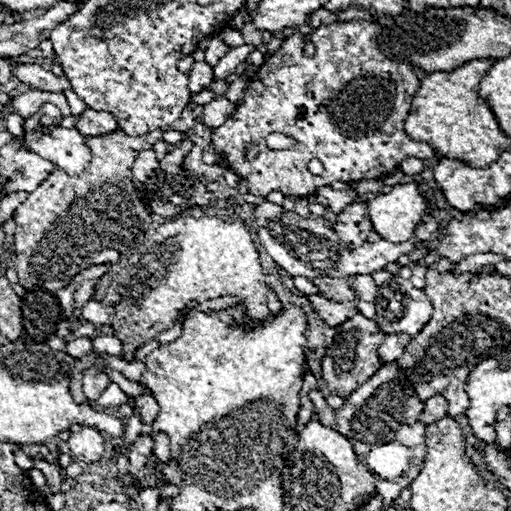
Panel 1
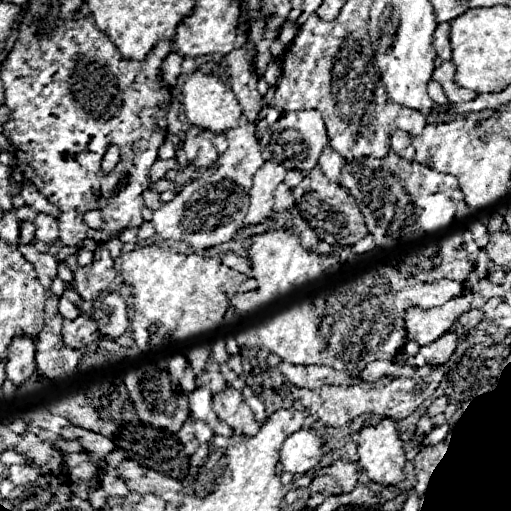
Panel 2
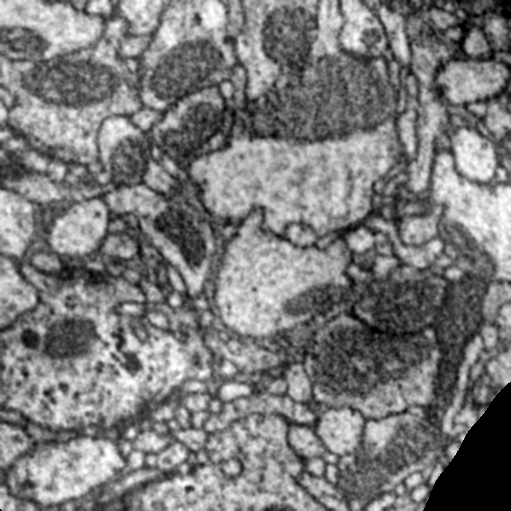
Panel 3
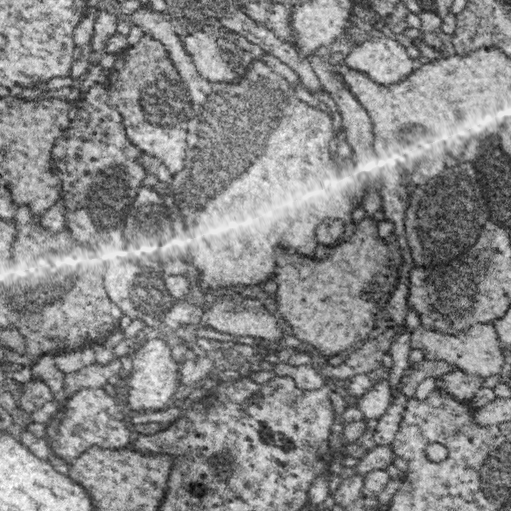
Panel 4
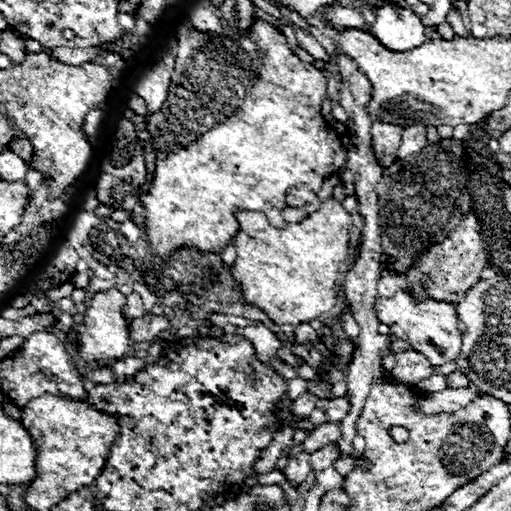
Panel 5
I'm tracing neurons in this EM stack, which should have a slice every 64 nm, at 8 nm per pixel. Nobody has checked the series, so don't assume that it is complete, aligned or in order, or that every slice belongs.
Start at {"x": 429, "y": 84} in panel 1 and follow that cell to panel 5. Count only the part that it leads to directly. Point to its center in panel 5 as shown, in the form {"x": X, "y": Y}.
{"x": 73, "y": 438}

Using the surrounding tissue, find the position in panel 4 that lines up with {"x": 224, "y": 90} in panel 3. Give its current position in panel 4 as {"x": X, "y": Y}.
{"x": 155, "y": 182}

